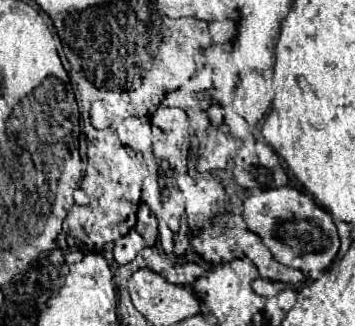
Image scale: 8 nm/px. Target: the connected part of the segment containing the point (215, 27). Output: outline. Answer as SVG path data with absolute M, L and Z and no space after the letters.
M223 20L223 22L211 22L209 24L209 32L215 44L223 44L223 42L231 42L237 34L237 26L233 20Z

